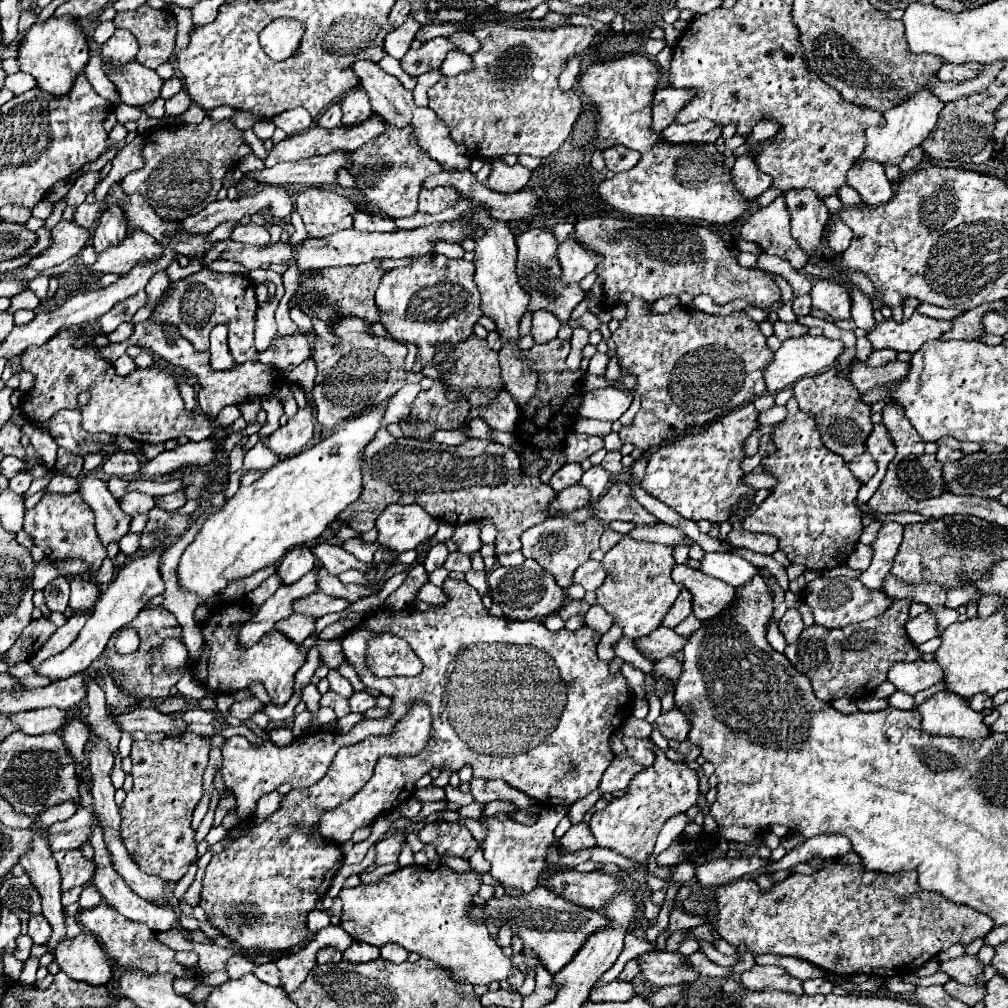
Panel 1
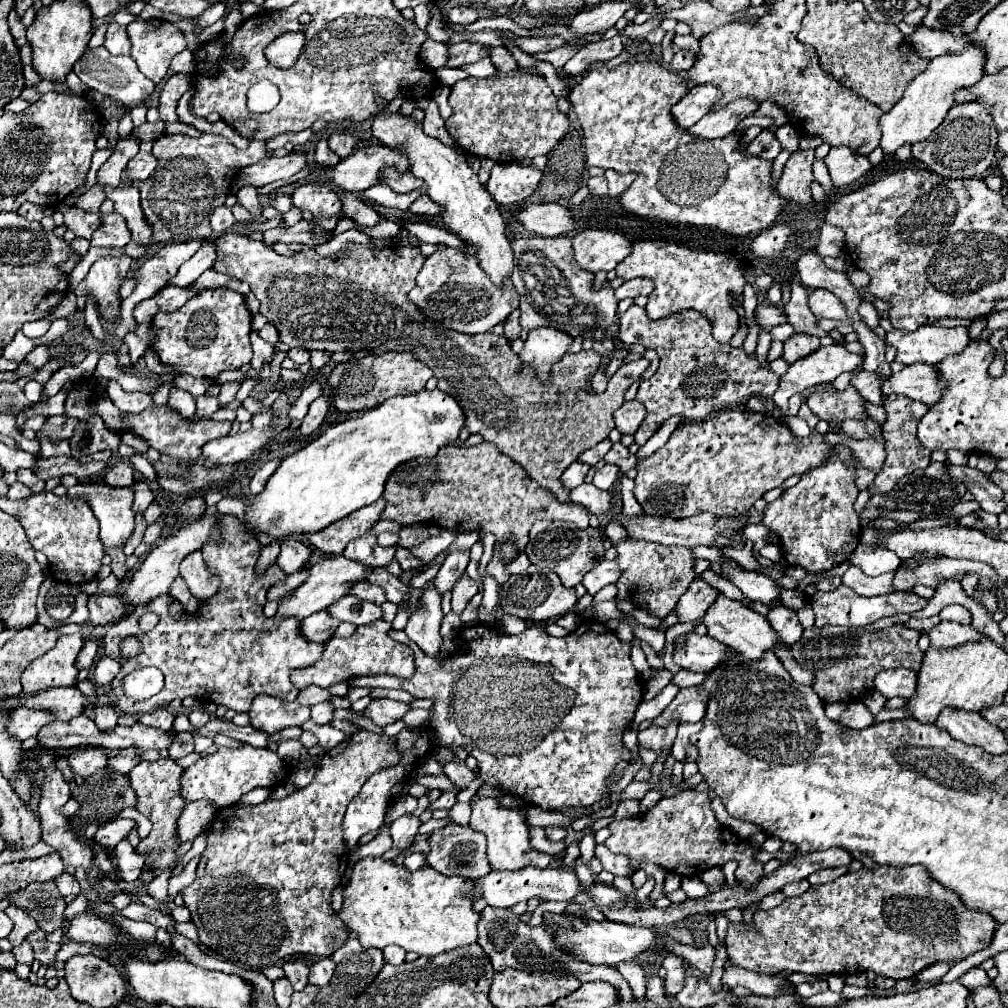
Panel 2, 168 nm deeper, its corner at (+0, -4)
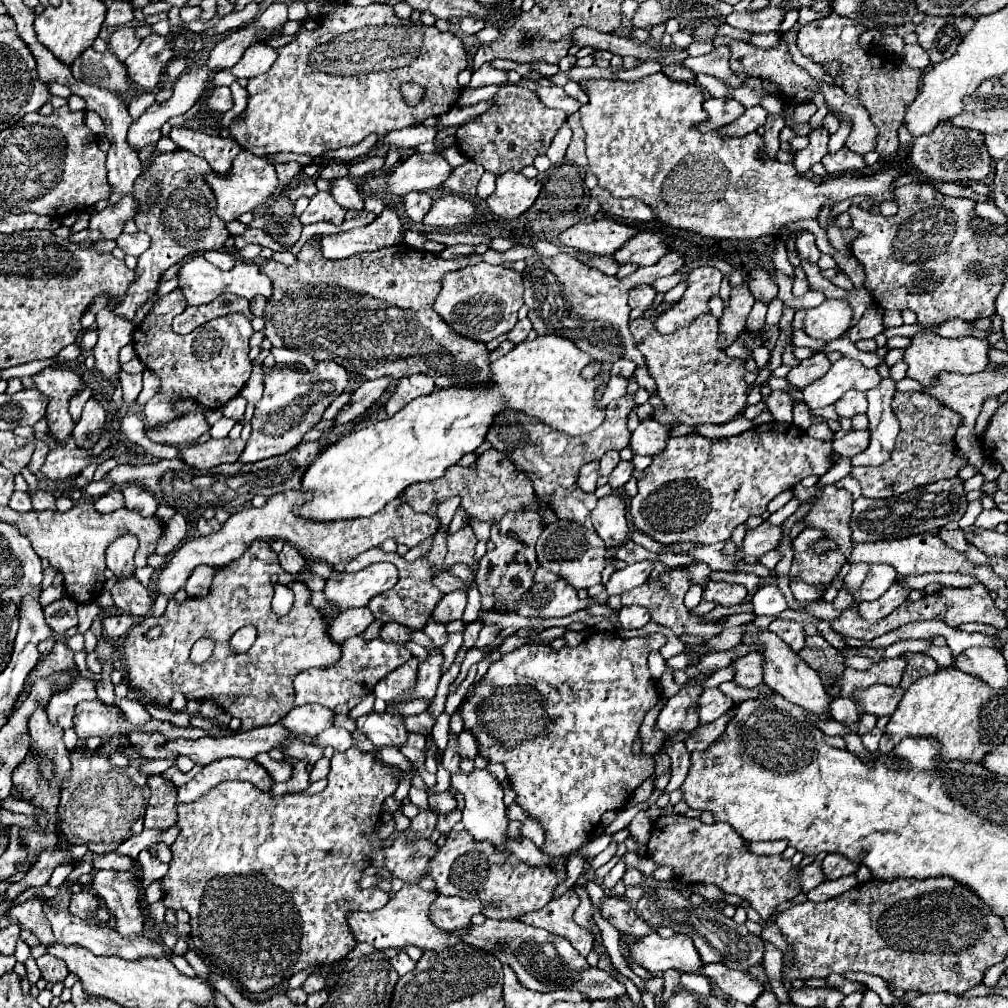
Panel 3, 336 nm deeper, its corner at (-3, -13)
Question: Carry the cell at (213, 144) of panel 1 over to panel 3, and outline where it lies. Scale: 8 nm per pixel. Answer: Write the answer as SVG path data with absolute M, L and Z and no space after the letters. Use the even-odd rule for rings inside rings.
M175 150L175 152L155 156L151 166L147 166L145 172L135 180L135 186L133 186L135 198L147 198L147 190L151 186L161 186L161 196L159 196L159 206L153 206L151 210L147 210L147 214L139 214L139 218L135 220L137 228L151 236L151 248L139 256L139 264L135 268L137 280L131 284L127 298L115 308L117 316L123 316L133 322L139 306L149 302L157 292L159 276L167 268L183 262L193 254L205 254L209 250L223 248L225 240L229 238L229 232L223 220L217 218L215 198L207 182L203 182L203 174L209 174L209 172L211 168L207 160L187 150Z

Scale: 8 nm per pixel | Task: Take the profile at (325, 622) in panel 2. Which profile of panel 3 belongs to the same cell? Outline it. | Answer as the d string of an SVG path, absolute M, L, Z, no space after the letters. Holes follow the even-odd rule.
M367 606L365 608L349 608L331 620L329 636L335 642L345 642L351 636L363 634L369 628L369 624L373 624L373 622L375 622L375 616Z

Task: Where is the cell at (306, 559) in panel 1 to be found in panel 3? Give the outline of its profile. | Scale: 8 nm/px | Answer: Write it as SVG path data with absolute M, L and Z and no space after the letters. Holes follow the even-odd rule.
M285 542L283 550L279 552L279 562L281 562L281 568L283 568L285 572L289 572L289 574L297 574L297 572L303 570L303 566L305 566L305 558L303 558L301 552L299 552L295 546L291 546L289 542Z

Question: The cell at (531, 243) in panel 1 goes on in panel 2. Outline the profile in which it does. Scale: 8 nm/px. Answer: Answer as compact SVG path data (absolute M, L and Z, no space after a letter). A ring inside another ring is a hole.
M528 237L514 239L514 273L512 283L520 295L520 325L524 331L536 327L554 327L568 335L602 339L608 333L618 341L616 321L616 297L608 283L600 291L592 291L592 273L584 273L572 257L572 245L568 237Z

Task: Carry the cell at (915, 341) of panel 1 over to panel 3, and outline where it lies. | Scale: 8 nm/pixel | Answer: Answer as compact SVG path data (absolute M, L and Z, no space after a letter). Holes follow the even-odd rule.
M921 334L915 336L911 346L905 350L905 362L907 362L907 376L913 380L919 380L923 386L931 384L941 372L957 372L957 374L975 374L981 372L989 366L989 342L979 340L973 336L967 338L957 338L957 340L947 340L935 334Z

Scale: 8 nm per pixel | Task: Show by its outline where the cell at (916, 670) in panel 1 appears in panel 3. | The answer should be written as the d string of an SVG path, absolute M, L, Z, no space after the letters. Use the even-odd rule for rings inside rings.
M875 684L865 690L855 690L853 698L855 704L861 708L863 714L873 714L873 716L891 716L899 704L899 698L903 696L903 690L899 686L883 686Z

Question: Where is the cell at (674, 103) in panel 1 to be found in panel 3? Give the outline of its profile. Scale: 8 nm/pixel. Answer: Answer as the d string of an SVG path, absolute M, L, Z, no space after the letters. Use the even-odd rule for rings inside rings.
M709 98L709 100L705 100L703 108L709 114L709 120L699 130L719 128L723 124L733 122L735 118L739 118L745 112L745 108L733 98Z

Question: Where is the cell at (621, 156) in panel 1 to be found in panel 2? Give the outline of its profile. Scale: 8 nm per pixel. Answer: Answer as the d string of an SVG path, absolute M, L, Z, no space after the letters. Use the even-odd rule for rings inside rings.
M606 169L604 177L608 179L608 195L618 197L632 183L632 177L638 177L638 175L636 173L616 173L614 169Z

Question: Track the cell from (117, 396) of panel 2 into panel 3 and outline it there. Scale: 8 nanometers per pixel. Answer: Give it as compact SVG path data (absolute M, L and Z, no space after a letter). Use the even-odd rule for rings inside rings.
M189 412L179 420L173 420L169 424L149 428L147 436L153 442L169 444L169 446L189 446L193 444L201 434L209 432L209 424L205 420L203 412Z

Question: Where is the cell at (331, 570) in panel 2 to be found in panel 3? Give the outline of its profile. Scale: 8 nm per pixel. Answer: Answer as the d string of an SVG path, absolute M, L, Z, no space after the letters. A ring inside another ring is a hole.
M389 562L371 564L355 574L337 574L327 580L325 596L341 610L367 606L371 598L391 590L397 584L397 568Z

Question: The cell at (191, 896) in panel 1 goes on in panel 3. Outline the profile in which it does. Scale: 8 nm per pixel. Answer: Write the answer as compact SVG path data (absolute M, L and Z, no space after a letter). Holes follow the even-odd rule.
M158 881L152 882L145 890L145 901L147 904L153 904L163 897L163 890Z

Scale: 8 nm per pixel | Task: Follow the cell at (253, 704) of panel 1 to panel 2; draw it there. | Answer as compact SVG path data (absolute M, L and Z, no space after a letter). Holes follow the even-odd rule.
M258 695L252 701L252 707L248 711L250 725L254 729L266 731L266 733L276 733L284 727L298 727L304 721L310 719L310 707L298 705L296 701L284 703L278 701L276 697L268 695Z

